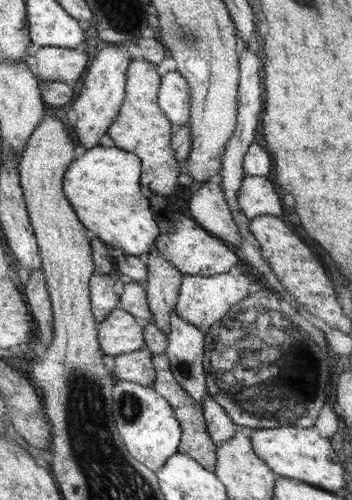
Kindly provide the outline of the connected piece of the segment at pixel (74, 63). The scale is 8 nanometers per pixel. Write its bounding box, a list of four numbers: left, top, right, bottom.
[35,47,87,85]

